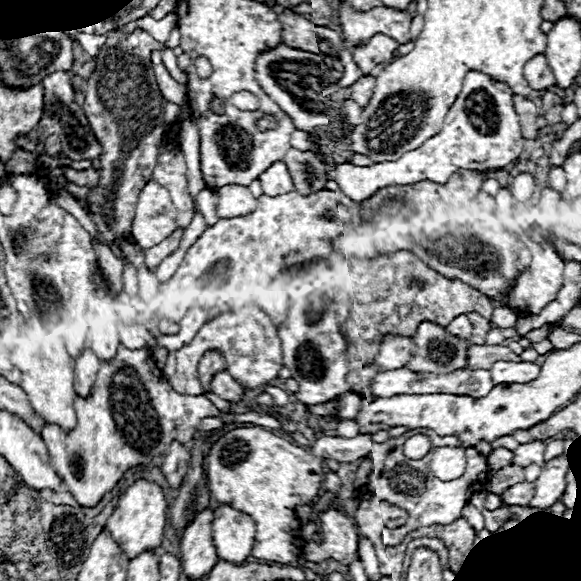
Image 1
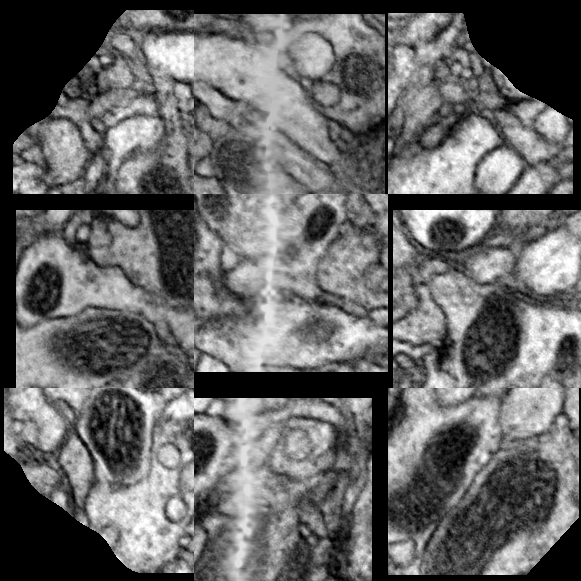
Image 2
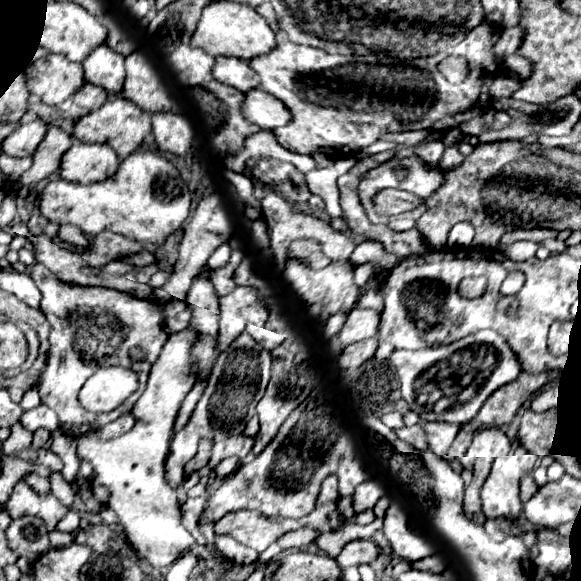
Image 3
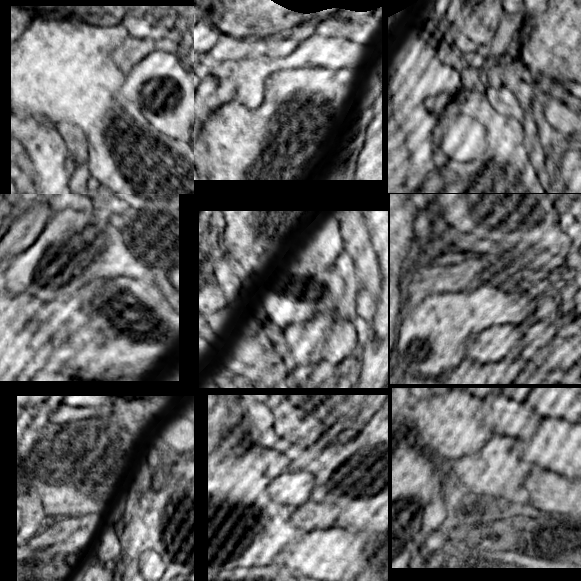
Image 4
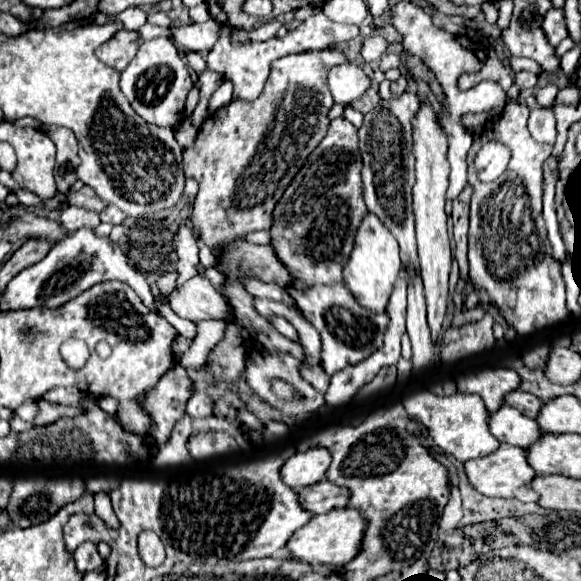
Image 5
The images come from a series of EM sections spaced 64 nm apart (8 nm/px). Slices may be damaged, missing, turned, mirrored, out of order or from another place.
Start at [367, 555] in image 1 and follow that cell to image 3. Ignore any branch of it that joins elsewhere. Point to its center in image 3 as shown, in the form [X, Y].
[21, 284]

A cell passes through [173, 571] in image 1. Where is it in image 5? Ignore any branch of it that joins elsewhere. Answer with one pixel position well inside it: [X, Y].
[529, 405]

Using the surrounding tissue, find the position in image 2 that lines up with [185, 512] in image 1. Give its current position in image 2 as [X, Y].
[529, 224]

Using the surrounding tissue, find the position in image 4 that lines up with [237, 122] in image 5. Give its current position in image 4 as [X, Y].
[240, 124]

